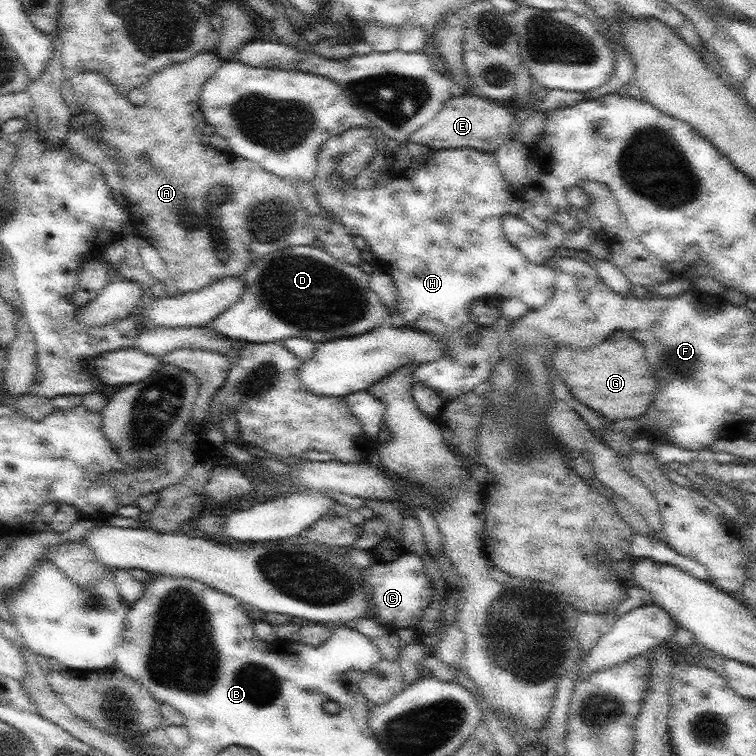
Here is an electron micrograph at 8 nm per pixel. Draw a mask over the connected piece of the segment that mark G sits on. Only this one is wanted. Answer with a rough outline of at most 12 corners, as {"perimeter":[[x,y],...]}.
{"perimeter":[[613,332],[560,348],[552,370],[615,422],[644,415],[658,380],[642,344]]}

